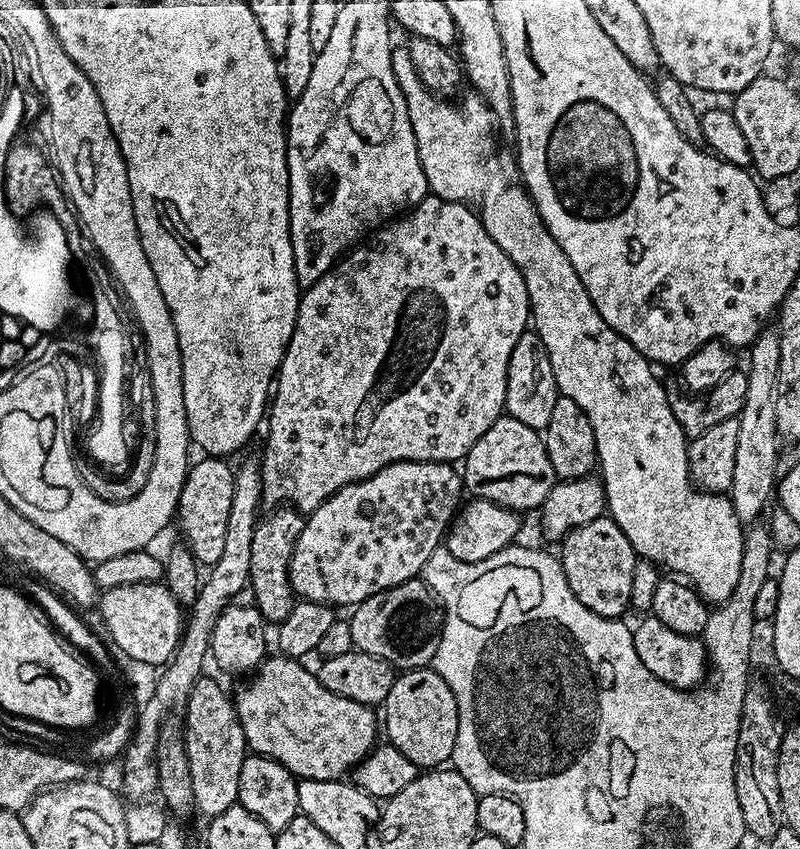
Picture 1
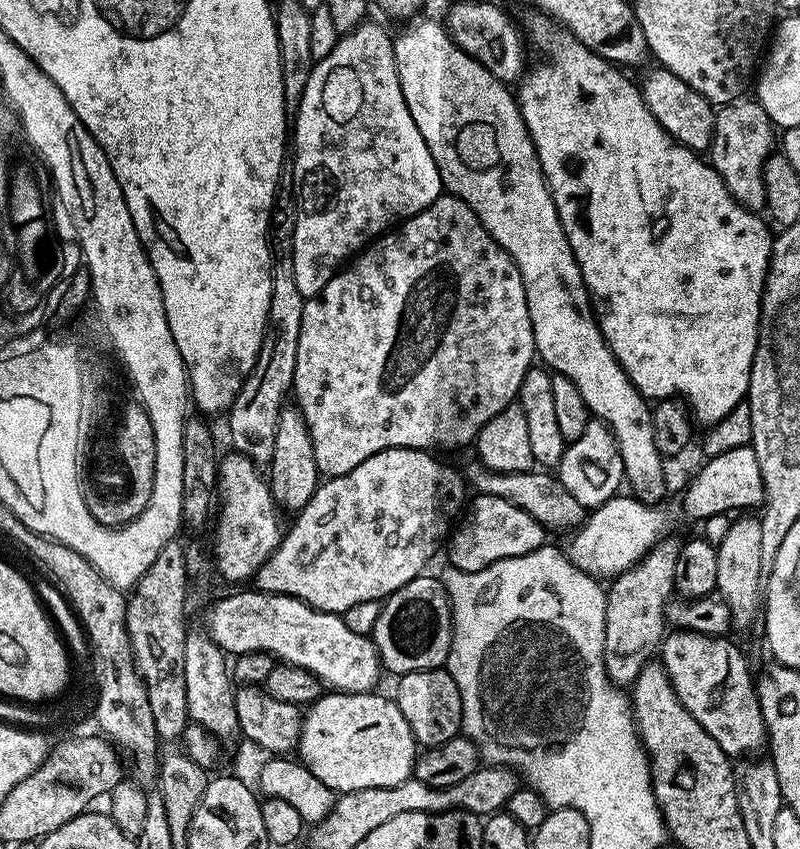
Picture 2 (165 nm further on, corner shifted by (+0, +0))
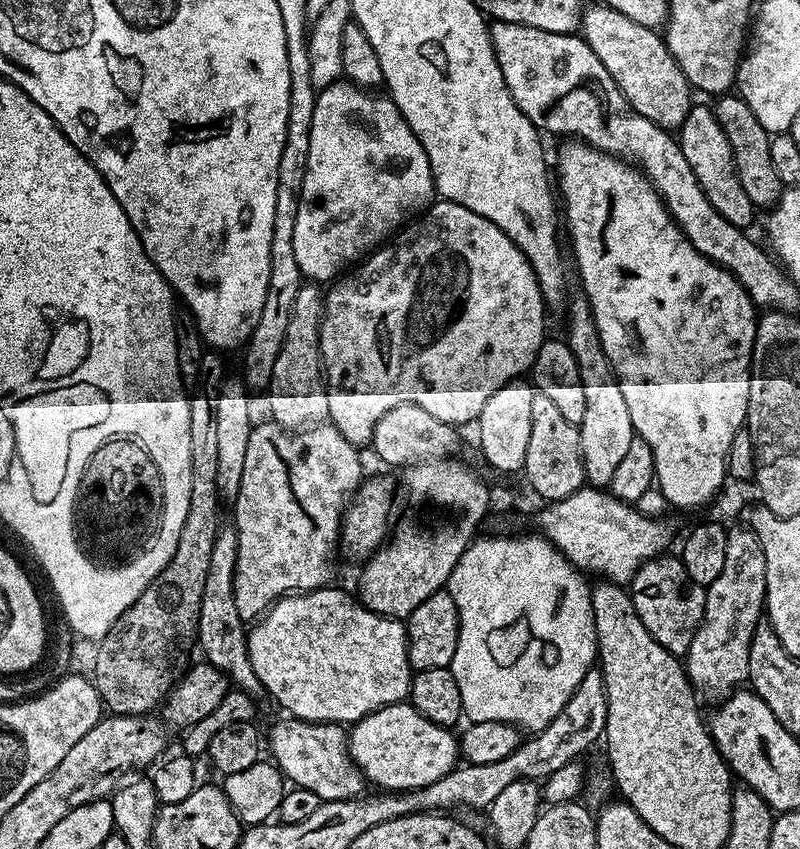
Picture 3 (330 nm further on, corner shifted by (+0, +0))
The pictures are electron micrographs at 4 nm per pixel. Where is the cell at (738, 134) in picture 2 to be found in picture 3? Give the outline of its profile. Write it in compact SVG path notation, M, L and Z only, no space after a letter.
M700 102L693 103L686 118L678 129L678 139L682 154L686 154L686 162L690 162L690 170L694 170L694 178L698 178L698 186L710 198L710 206L726 218L736 228L751 229L752 219L758 215L757 209L746 198L746 190L742 190L742 182L736 173L736 163L728 136L722 130L715 111Z

